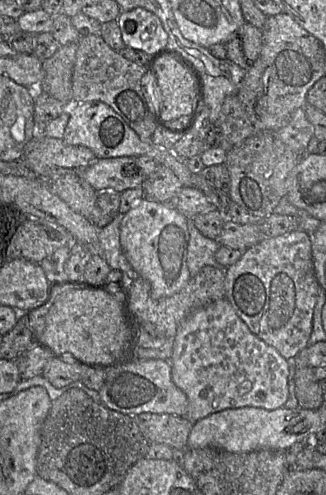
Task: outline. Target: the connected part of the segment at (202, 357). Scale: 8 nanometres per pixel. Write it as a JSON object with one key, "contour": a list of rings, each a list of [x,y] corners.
{"contour":[[[227,299],[212,302],[190,314],[181,323],[174,336],[173,352],[169,362],[173,383],[188,399],[184,417],[192,423],[225,409],[256,407],[275,410],[283,407],[289,396],[289,361],[255,336]]]}

